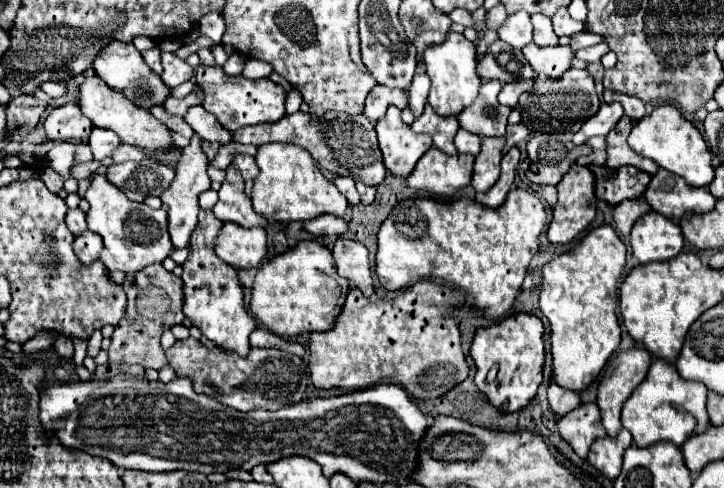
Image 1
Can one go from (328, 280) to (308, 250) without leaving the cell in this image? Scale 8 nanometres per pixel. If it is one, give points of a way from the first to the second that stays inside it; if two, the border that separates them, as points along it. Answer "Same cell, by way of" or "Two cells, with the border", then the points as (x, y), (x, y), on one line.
Same cell, by way of (313, 278)

